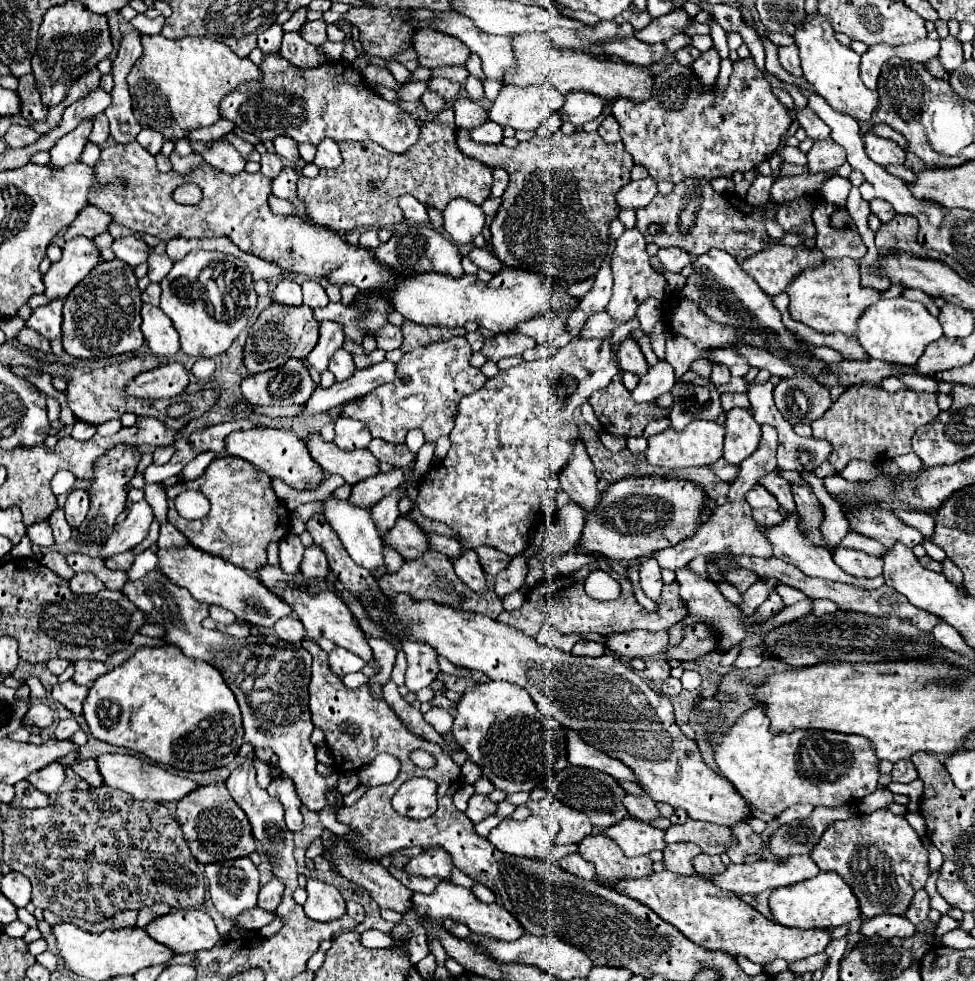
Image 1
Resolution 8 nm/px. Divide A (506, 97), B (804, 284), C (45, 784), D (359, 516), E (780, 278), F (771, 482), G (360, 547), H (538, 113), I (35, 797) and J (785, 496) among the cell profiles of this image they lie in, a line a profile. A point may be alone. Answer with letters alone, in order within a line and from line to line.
A H
B
C
D G
E
F J
I

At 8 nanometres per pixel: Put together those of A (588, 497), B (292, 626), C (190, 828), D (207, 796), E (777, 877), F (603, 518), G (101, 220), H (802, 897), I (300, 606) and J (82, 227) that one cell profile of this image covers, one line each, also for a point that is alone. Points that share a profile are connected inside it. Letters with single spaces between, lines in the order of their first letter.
A
B
C D
E
F
G J
H
I

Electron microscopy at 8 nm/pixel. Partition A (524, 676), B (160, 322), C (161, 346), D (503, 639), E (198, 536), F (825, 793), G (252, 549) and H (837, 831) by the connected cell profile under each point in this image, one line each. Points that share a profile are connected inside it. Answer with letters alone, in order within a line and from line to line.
A D
B C
E G
F
H

